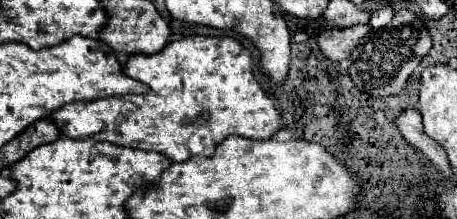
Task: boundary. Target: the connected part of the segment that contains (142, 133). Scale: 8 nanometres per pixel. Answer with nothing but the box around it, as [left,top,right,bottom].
[49,36,281,162]

